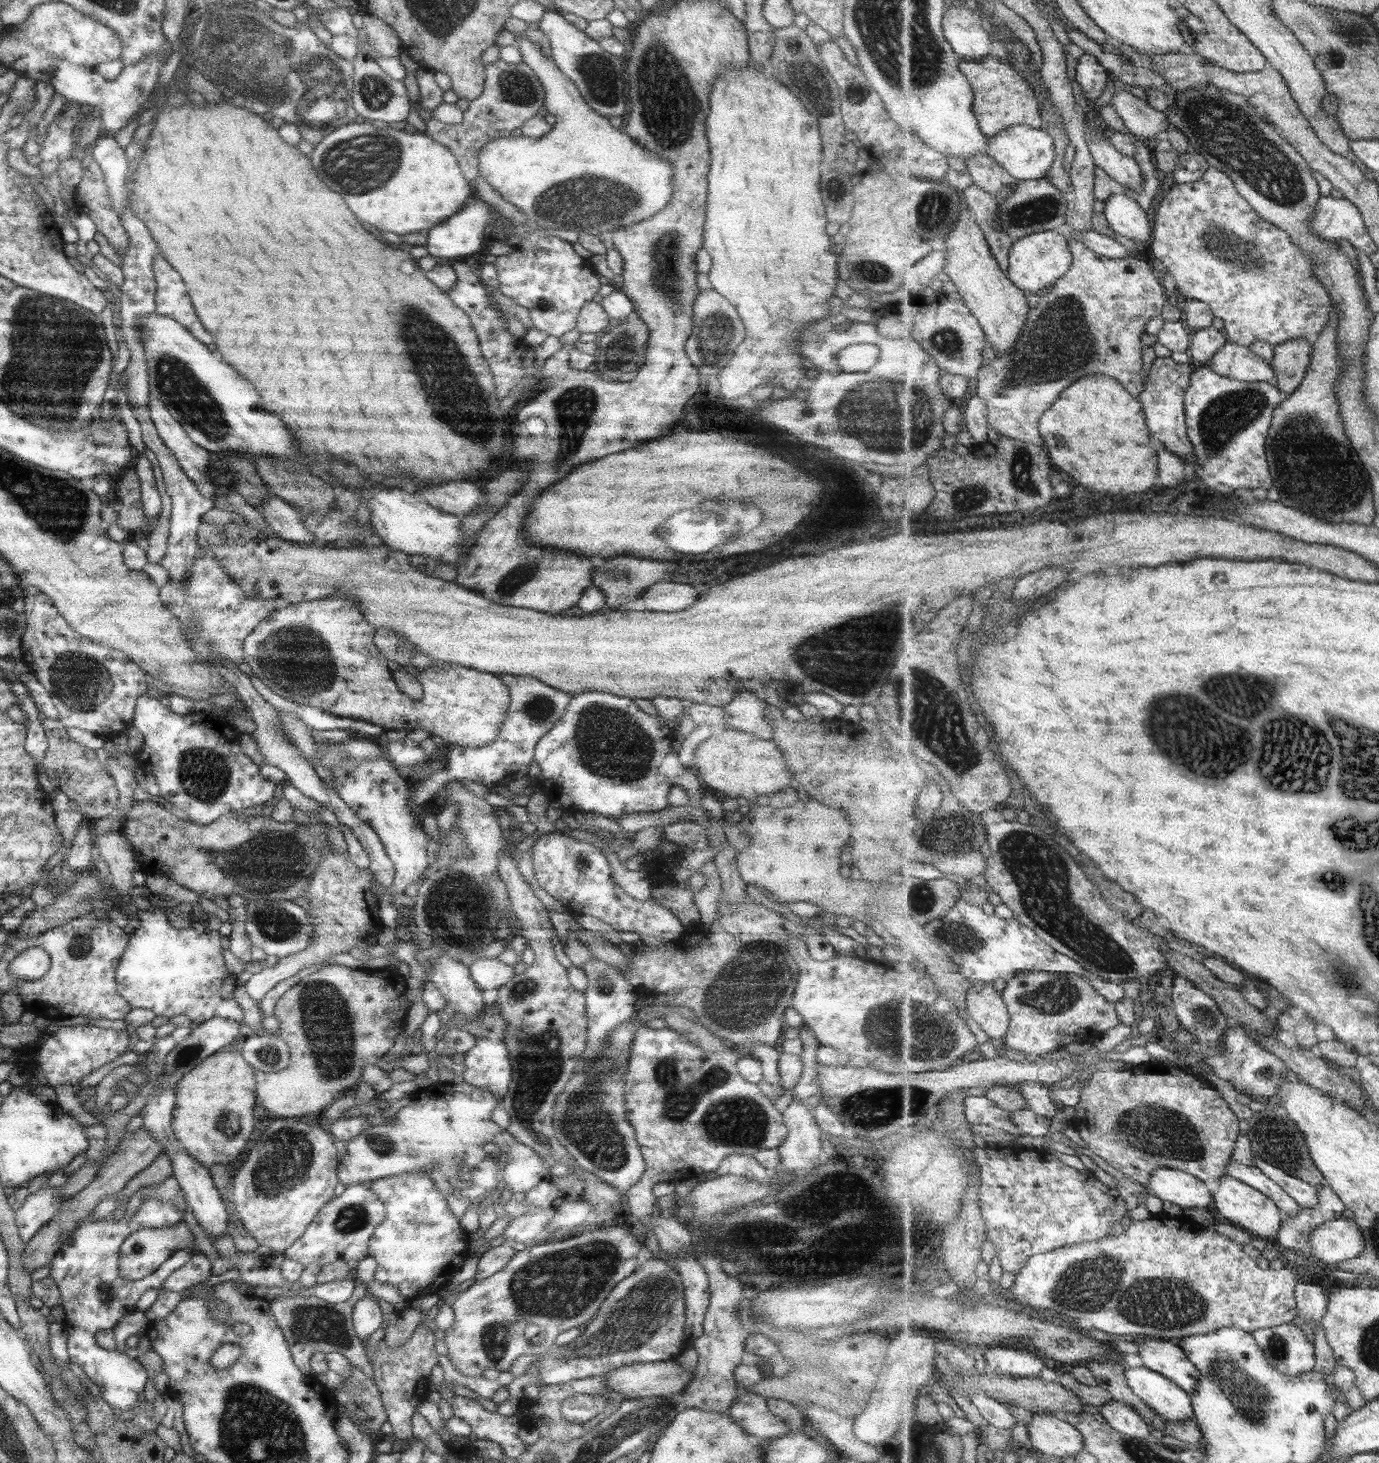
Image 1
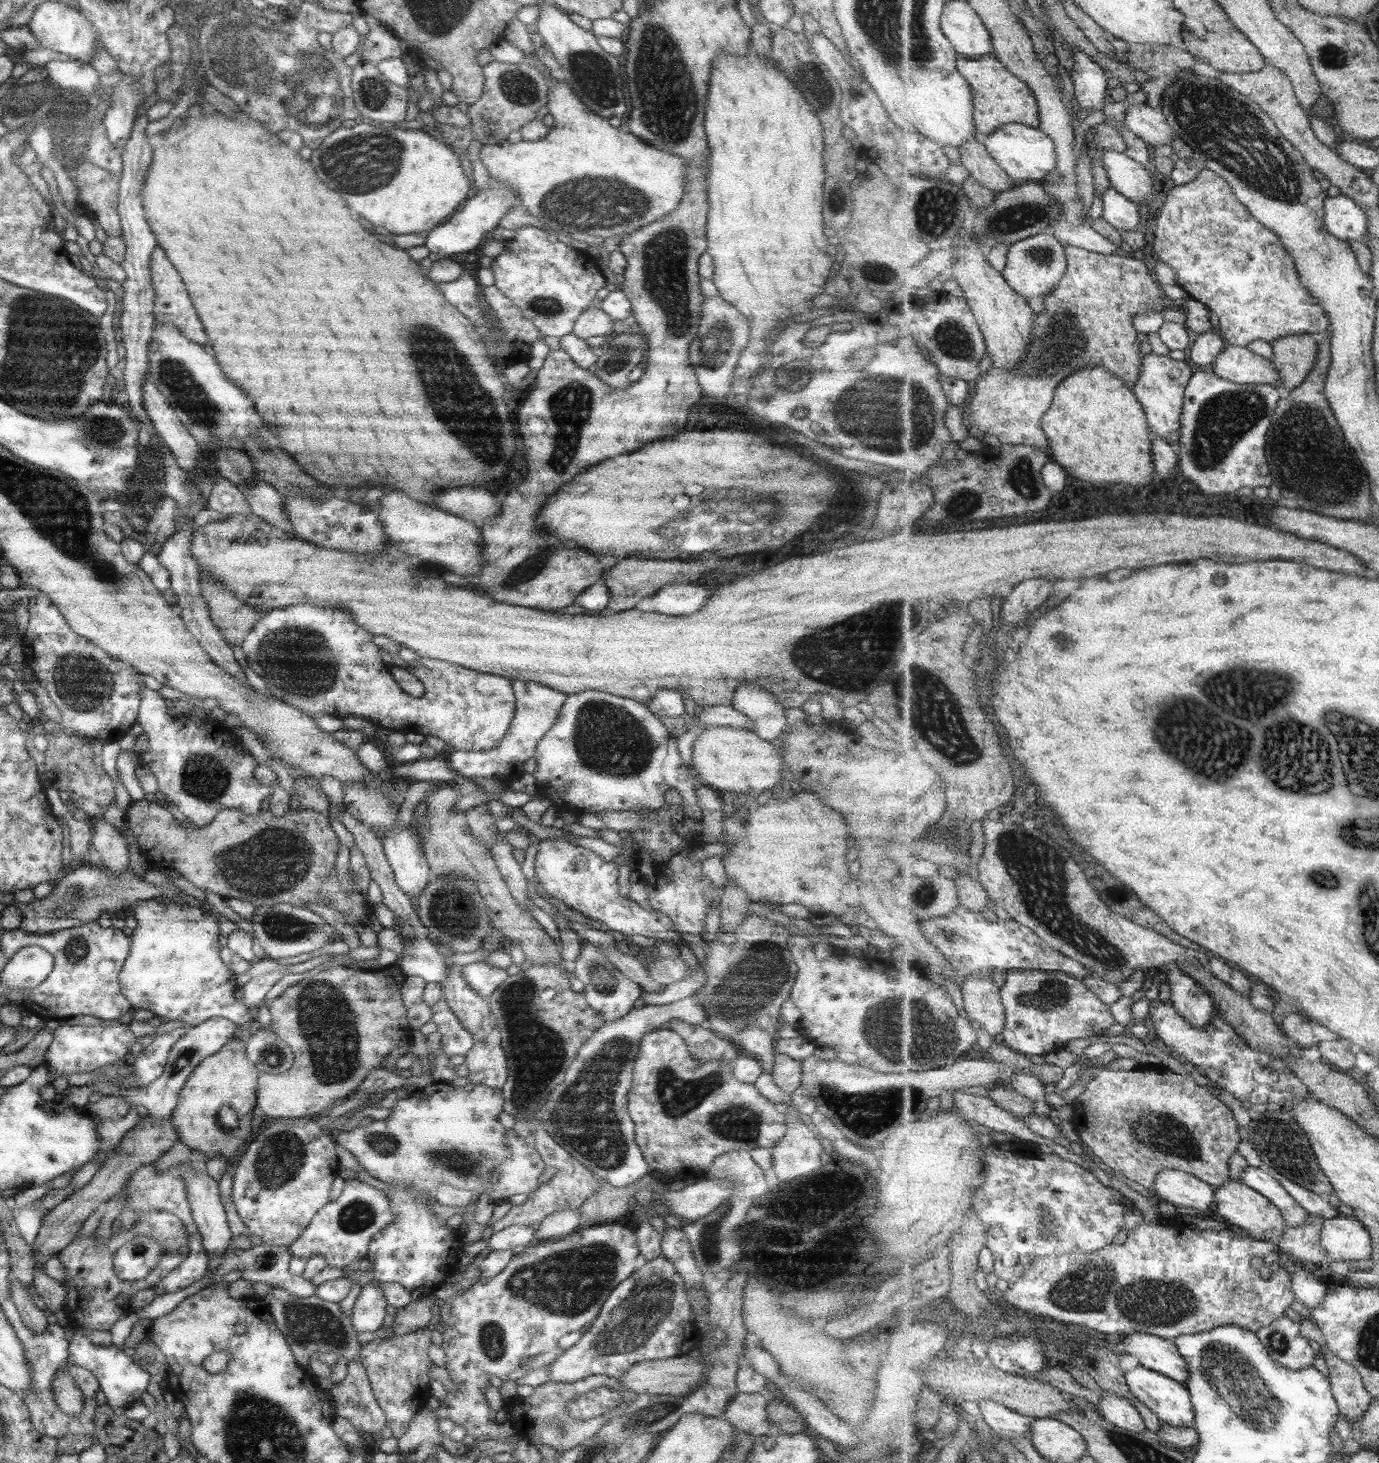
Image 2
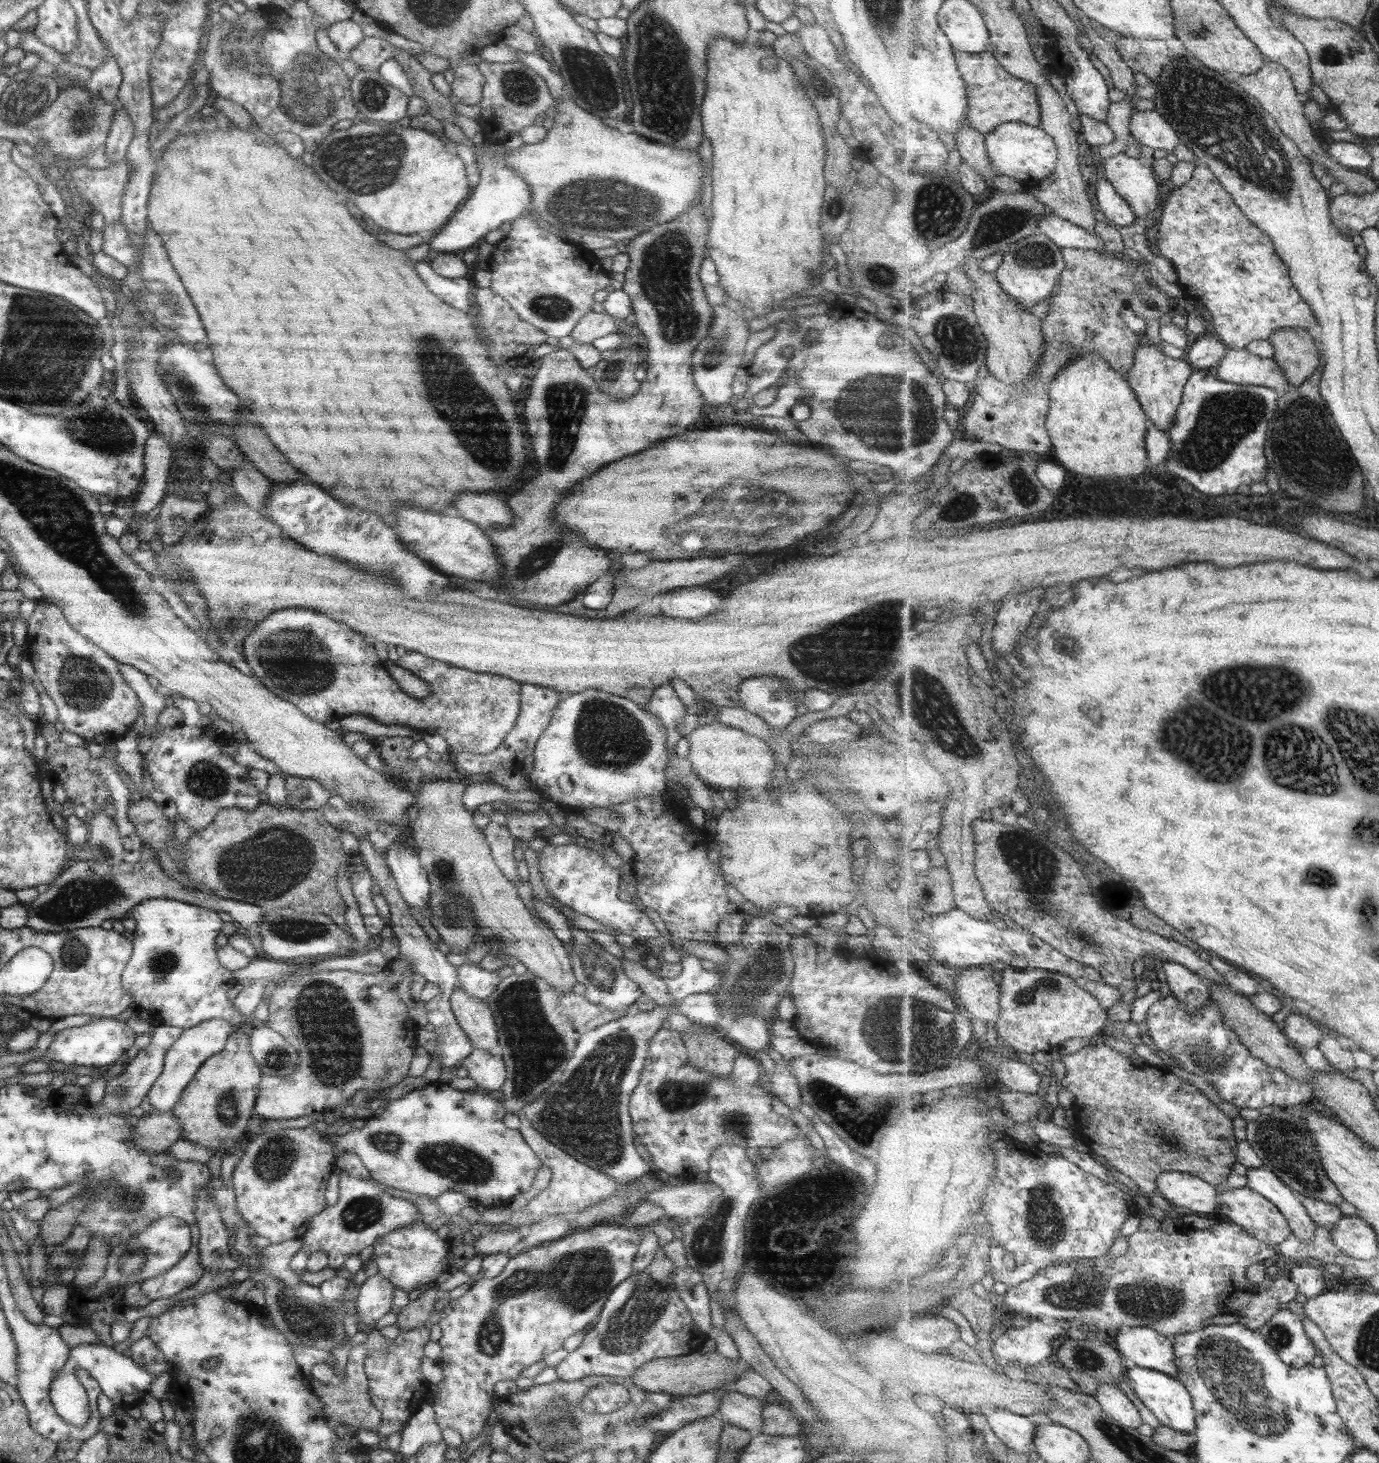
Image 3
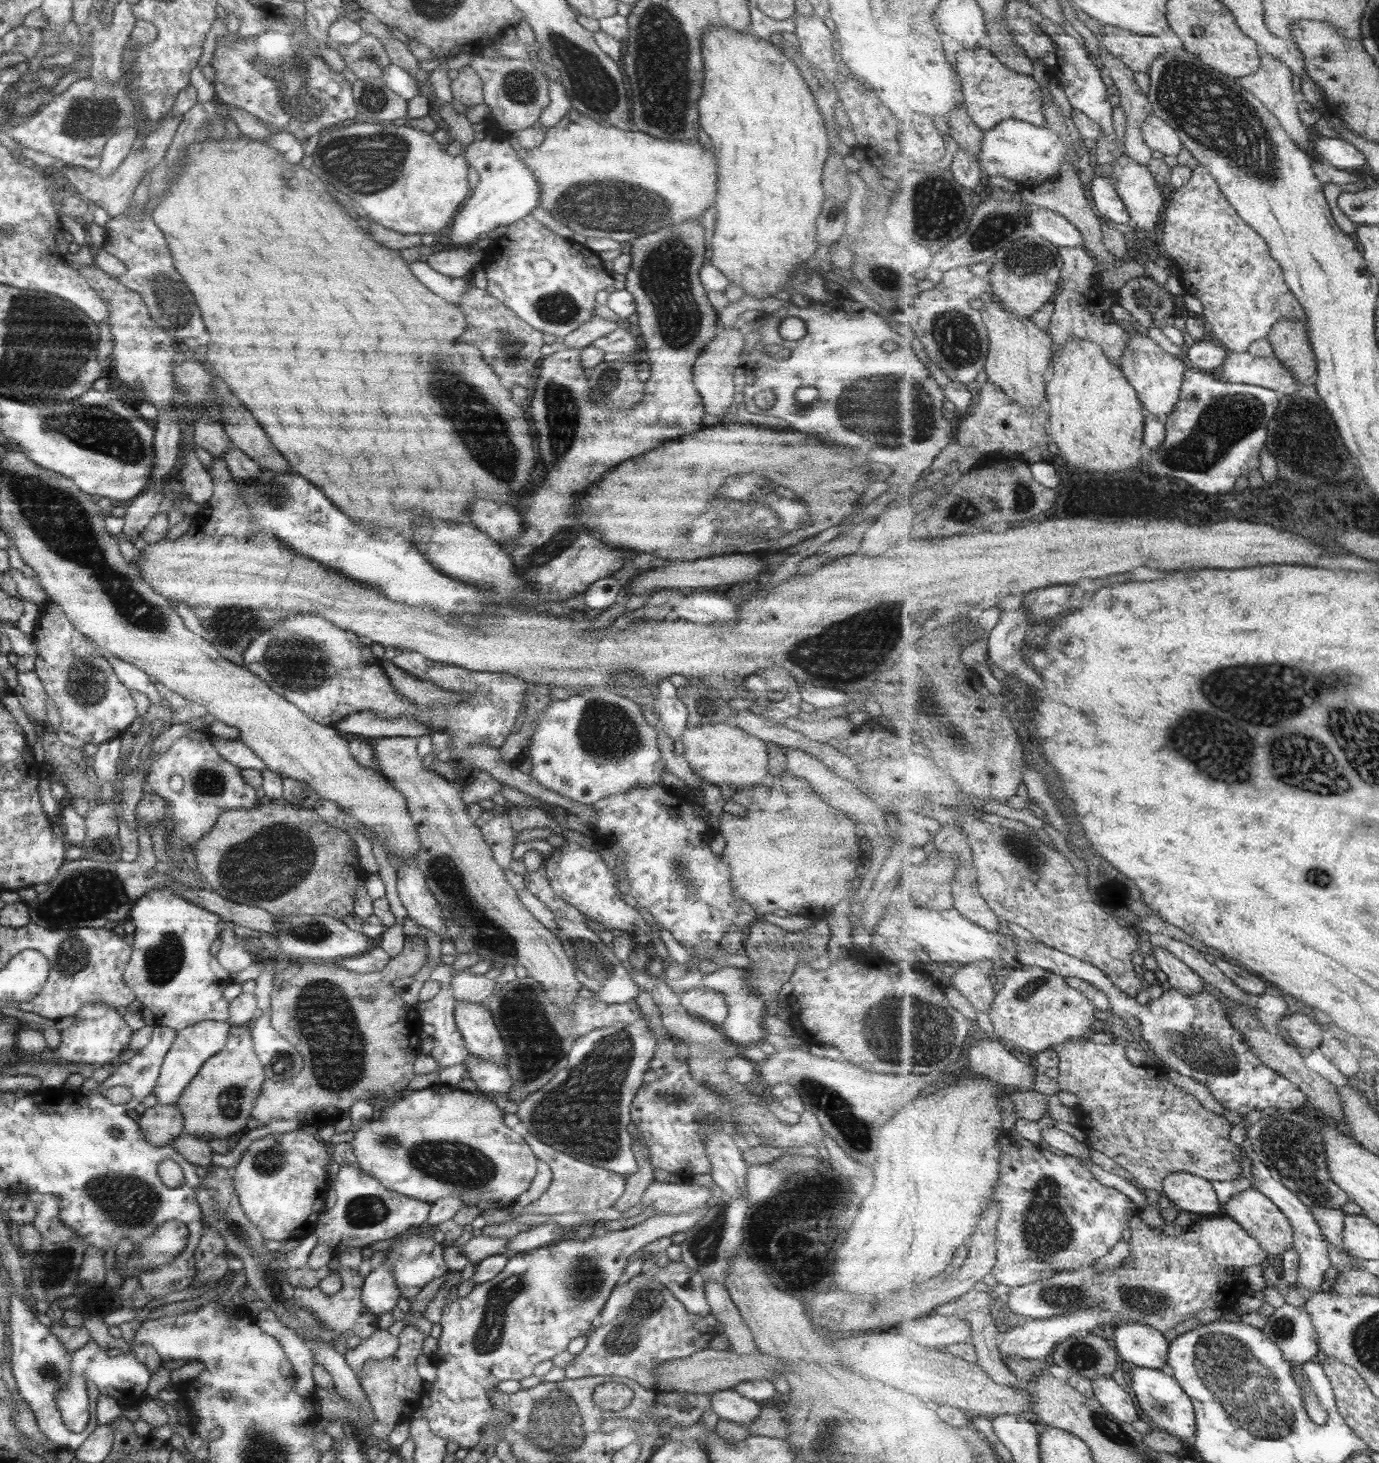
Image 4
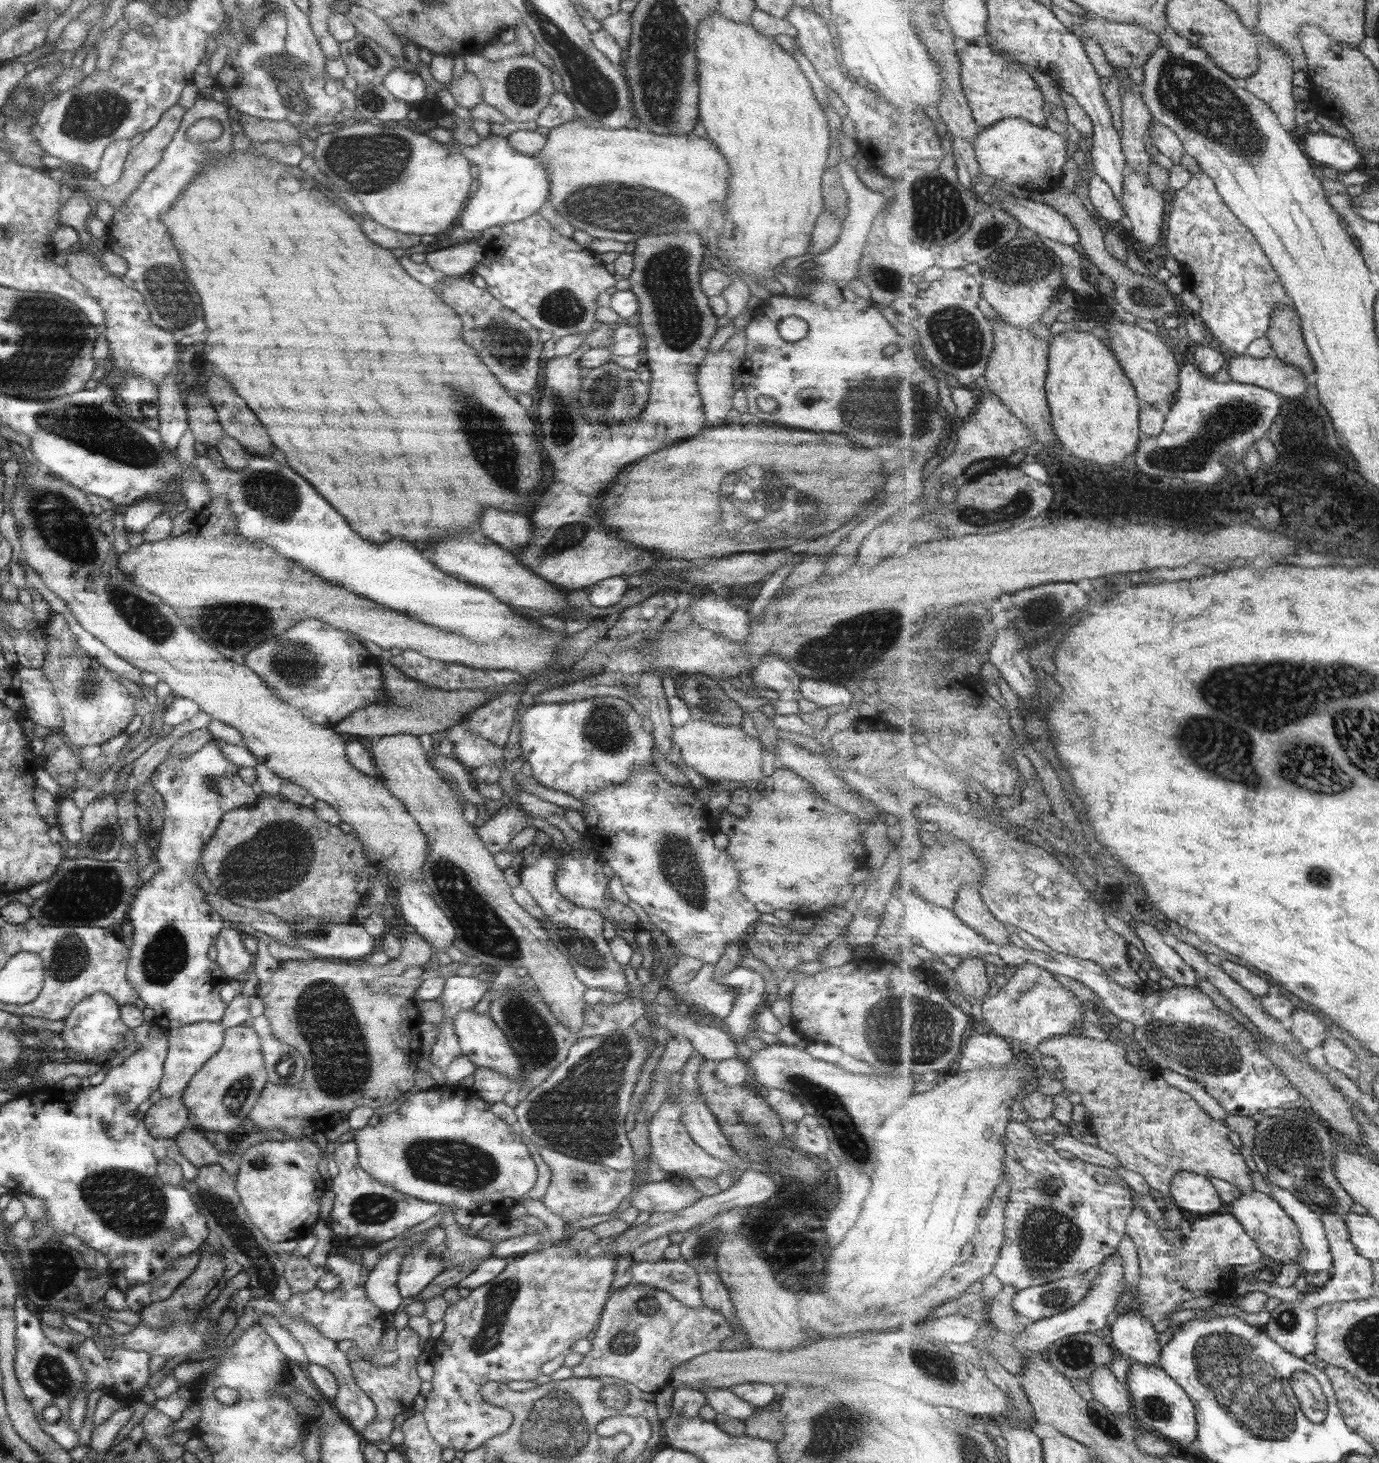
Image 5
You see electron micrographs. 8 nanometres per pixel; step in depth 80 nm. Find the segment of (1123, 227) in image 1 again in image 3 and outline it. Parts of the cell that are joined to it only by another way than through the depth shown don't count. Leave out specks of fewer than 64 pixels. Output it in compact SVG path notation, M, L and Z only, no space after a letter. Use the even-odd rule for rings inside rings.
M1099 178L1095 185L1098 208L1111 224L1131 226L1137 220L1132 206L1116 191L1109 179Z

